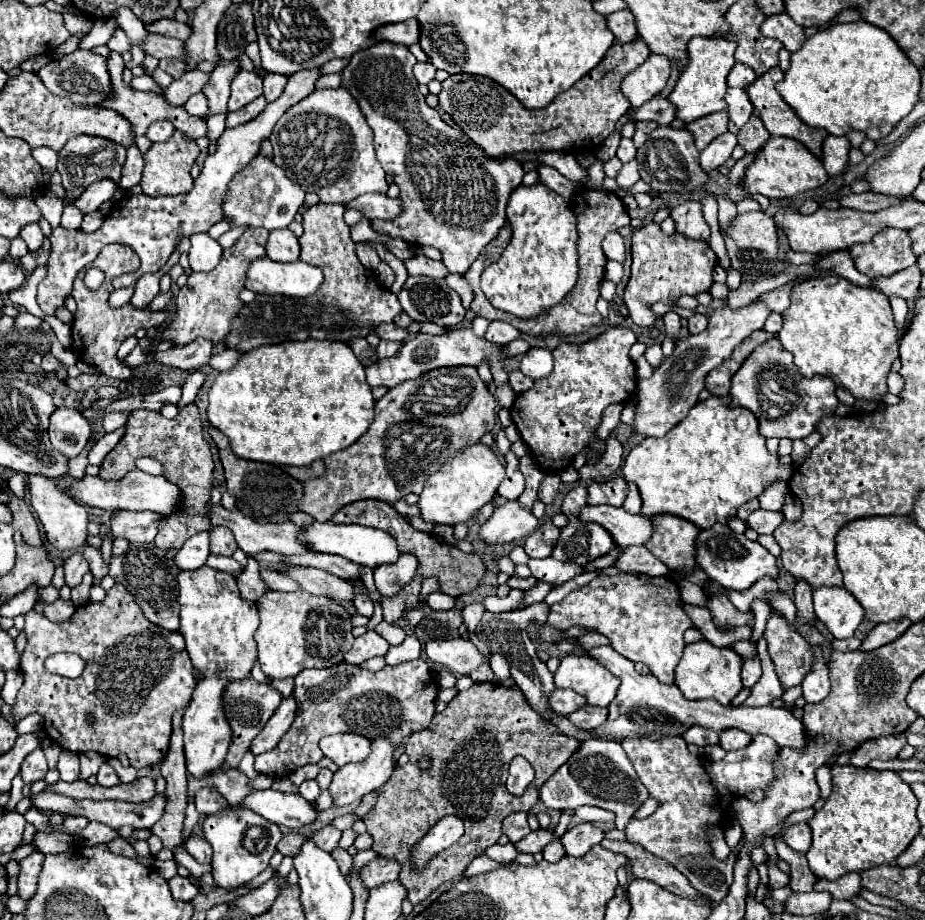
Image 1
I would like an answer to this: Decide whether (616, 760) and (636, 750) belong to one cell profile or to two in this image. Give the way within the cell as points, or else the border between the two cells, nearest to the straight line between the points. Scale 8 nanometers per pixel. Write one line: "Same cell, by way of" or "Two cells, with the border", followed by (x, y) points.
Two cells, with the border (620, 742), (629, 761), (633, 764), (634, 770), (637, 772), (639, 781), (641, 781), (642, 786), (646, 787), (648, 797)

